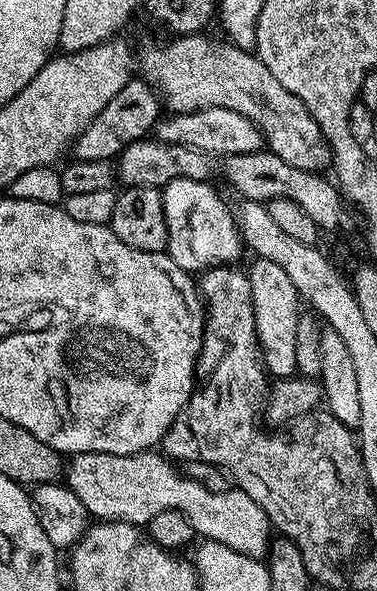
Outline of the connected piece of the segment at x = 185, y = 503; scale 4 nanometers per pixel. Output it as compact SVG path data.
M141 450L138 454L76 454L65 463L64 482L84 504L87 515L94 520L107 522L130 522L133 526L145 527L152 516L161 510L180 512L192 524L199 539L219 542L249 558L259 560L267 557L272 541L270 517L243 490L231 488L222 492L210 492L203 483L192 481L171 459L154 450Z

